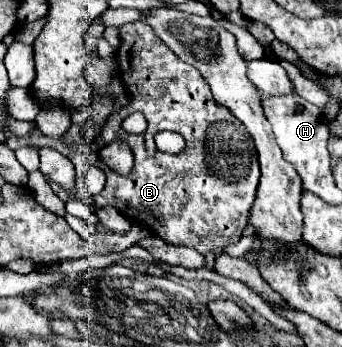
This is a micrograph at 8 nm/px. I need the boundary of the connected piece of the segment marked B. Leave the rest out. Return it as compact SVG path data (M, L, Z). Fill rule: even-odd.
M135 21L135 23L125 23L119 27L119 37L121 37L121 45L115 51L117 63L119 63L119 75L123 79L123 85L131 97L129 109L131 111L141 111L147 117L147 131L141 135L129 135L127 131L123 131L121 121L125 119L125 109L117 111L115 115L111 115L105 125L101 127L99 137L93 143L105 145L111 143L115 139L127 141L131 145L131 151L135 155L135 163L133 169L127 177L115 173L113 169L105 167L99 161L99 149L93 147L91 153L91 163L99 169L103 169L103 173L107 175L107 183L105 189L99 195L83 195L81 201L87 203L89 207L115 207L123 217L127 217L127 221L131 225L139 225L145 227L151 235L161 237L163 241L175 245L175 247L189 247L199 251L201 255L205 253L219 253L223 247L233 245L241 239L243 229L245 229L245 221L247 221L247 211L251 209L251 203L255 199L255 189L259 183L259 163L257 163L257 151L253 147L253 139L249 135L249 131L245 129L245 125L233 117L233 113L219 105L213 99L213 93L209 89L209 83L201 77L201 73L183 63L161 39L159 35L153 31L153 27L145 21ZM159 129L171 129L183 135L185 139L185 149L179 155L167 155L161 153L155 147L153 135Z

